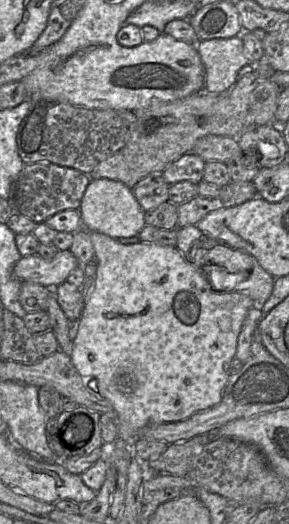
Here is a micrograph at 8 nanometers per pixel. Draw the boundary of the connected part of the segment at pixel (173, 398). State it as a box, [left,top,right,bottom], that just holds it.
[69,232,254,445]

